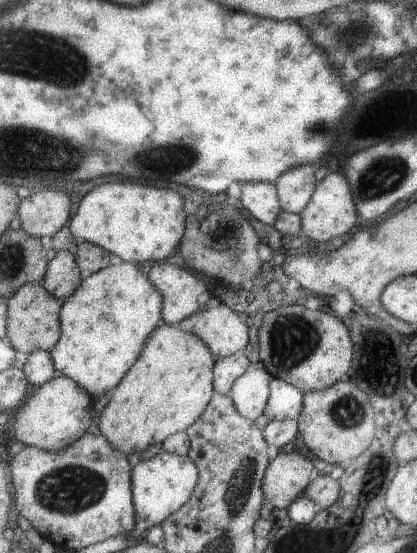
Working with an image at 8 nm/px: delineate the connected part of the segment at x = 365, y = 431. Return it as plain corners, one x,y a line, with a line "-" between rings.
340,380
332,387
304,393
304,409
298,420
305,445
326,463
342,464
344,460
356,459
376,438
376,412
370,396
354,382

